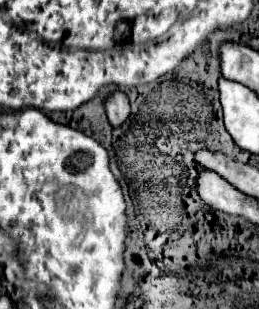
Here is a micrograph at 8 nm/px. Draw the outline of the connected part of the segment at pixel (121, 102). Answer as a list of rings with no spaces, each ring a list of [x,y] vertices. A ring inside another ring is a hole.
[[[112,92],[106,102],[106,114],[108,114],[108,120],[110,124],[116,128],[120,126],[120,122],[126,122],[126,118],[130,116],[130,104],[128,104],[128,96],[124,92]]]

